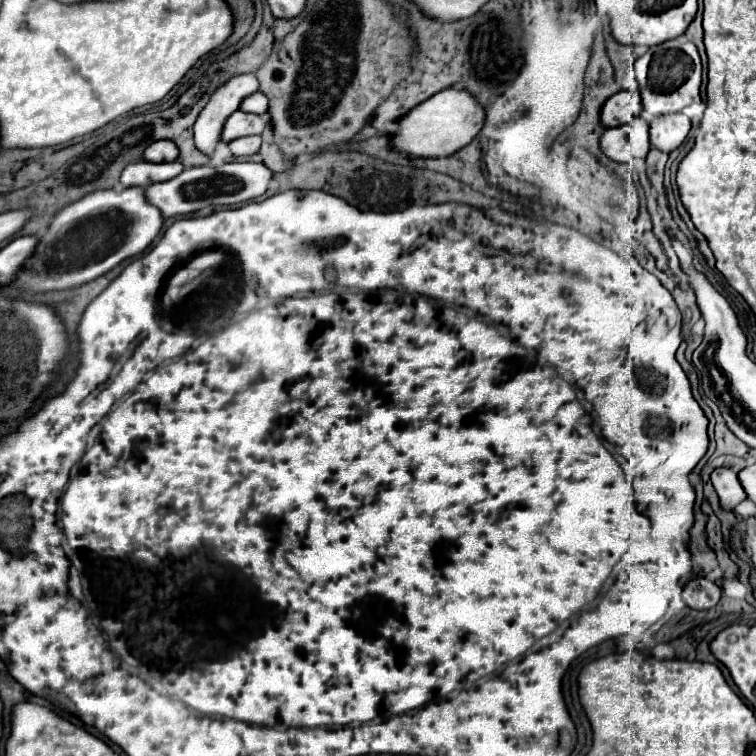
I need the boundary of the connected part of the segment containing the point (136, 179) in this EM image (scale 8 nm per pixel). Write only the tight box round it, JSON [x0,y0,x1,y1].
[120,160,184,188]

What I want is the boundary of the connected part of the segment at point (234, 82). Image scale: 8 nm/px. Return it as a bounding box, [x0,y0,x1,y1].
[194,74,258,154]

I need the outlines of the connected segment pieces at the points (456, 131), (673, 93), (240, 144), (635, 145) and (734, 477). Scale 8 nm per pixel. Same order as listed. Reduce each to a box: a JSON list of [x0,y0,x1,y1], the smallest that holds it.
[[392,88,486,158],[634,38,702,120],[228,136,262,156],[624,116,650,158],[712,468,746,510]]

